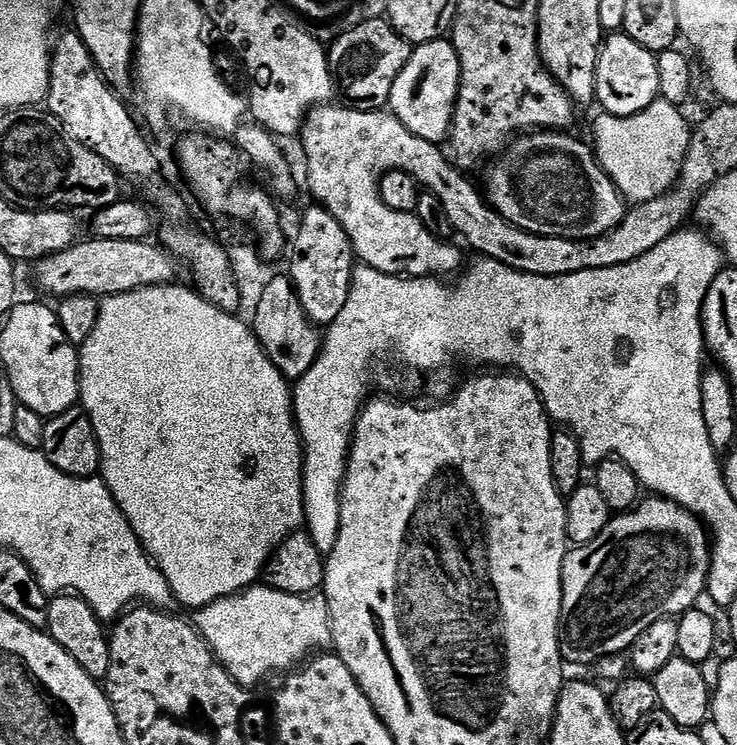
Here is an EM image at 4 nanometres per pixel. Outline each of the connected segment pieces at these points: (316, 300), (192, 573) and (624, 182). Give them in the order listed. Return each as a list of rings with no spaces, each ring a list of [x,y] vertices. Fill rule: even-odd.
[[[311,207],[303,209],[298,240],[290,246],[290,279],[296,287],[300,308],[305,316],[317,326],[327,326],[338,318],[338,314],[342,314],[342,306],[346,306],[352,285],[354,253],[338,218],[334,218],[334,214],[325,208]]]
[[[179,283],[159,284],[158,286],[150,286],[149,288],[135,288],[132,292],[123,292],[117,296],[105,296],[99,301],[100,313],[97,316],[97,322],[94,326],[90,338],[79,349],[80,354],[80,398],[79,403],[82,405],[84,413],[90,418],[90,422],[94,426],[94,434],[96,441],[100,447],[100,472],[104,484],[110,490],[110,494],[118,502],[118,506],[122,510],[122,514],[130,522],[130,526],[134,530],[134,534],[140,539],[140,545],[144,547],[148,553],[148,559],[155,564],[157,570],[166,578],[166,582],[170,586],[173,597],[177,601],[180,600],[186,607],[191,610],[199,610],[207,606],[210,602],[214,602],[223,596],[233,596],[236,592],[242,592],[245,588],[251,588],[261,579],[264,566],[268,562],[269,556],[276,551],[279,544],[286,539],[287,536],[294,532],[301,531],[305,527],[306,517],[304,514],[304,446],[300,442],[300,432],[296,428],[296,417],[292,414],[292,388],[289,381],[284,379],[277,368],[270,362],[270,358],[262,350],[262,346],[256,341],[256,336],[252,333],[249,325],[243,324],[236,314],[224,312],[220,308],[208,304],[201,298],[199,292],[191,287],[179,288]]]
[[[658,98],[649,108],[633,116],[600,114],[597,118],[594,155],[620,195],[629,201],[655,200],[677,179],[690,139],[690,124],[688,128],[683,114],[676,108],[679,107],[673,101]]]

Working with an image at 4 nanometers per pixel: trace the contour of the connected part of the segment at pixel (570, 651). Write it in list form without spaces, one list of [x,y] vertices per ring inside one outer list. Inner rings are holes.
[[[645,499],[631,509],[624,533],[617,540],[605,539],[575,549],[585,565],[564,574],[562,612],[567,620],[560,637],[560,655],[569,665],[591,666],[606,655],[627,653],[650,625],[675,617],[675,612],[683,613],[688,610],[683,608],[705,595],[705,585],[692,581],[692,551],[703,536],[705,539],[704,524],[672,500],[648,499],[652,500]]]

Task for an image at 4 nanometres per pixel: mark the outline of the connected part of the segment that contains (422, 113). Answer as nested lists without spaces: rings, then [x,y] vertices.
[[[441,38],[413,47],[411,58],[394,82],[388,103],[391,115],[396,116],[410,134],[439,145],[449,139],[459,96],[460,59],[451,39]]]

